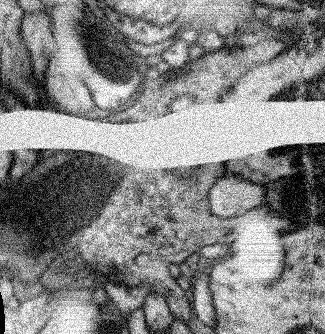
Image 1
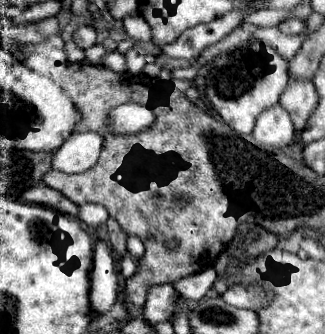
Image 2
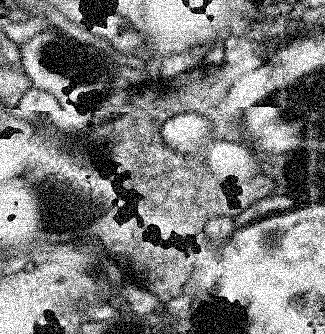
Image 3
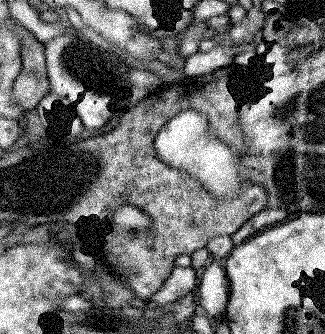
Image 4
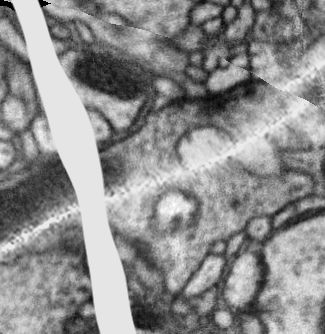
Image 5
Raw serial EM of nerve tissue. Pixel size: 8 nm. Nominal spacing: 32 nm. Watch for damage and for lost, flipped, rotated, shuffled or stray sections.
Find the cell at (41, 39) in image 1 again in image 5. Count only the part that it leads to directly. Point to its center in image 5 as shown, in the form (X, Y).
(15, 113)

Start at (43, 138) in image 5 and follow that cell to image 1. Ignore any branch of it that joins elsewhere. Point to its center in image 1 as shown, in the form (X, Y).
(67, 89)

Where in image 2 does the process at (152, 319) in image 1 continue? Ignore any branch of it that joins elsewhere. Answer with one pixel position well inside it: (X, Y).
(158, 305)

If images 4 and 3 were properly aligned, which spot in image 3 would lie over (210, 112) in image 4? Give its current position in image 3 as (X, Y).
(216, 117)

